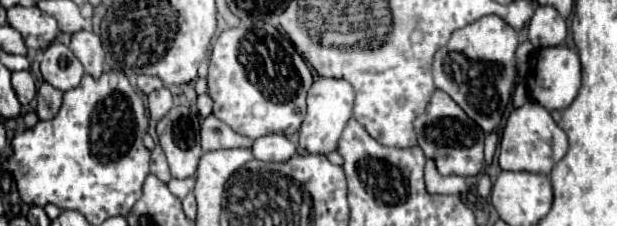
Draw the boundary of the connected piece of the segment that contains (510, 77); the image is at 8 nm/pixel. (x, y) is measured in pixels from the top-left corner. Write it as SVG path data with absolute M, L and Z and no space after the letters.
M482 16L474 24L452 34L446 46L434 56L434 86L444 90L484 134L494 132L502 122L502 110L510 102L516 80L518 34L498 16Z

